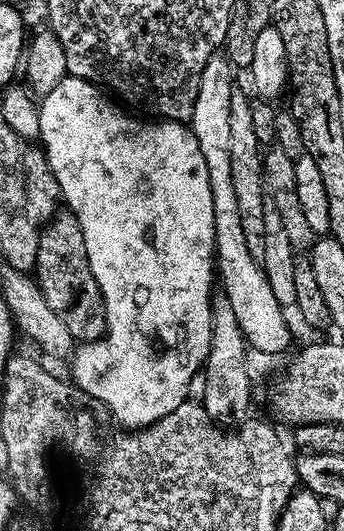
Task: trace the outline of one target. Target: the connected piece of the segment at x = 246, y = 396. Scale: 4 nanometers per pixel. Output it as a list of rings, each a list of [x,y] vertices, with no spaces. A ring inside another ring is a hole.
[[[222,293],[213,294],[211,345],[202,368],[205,373],[205,388],[200,402],[207,415],[217,423],[240,423],[249,414],[247,411],[252,399],[251,379],[253,380],[249,354],[247,341],[238,325],[238,317],[234,317],[234,309],[230,309],[230,301]]]

